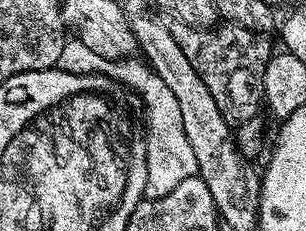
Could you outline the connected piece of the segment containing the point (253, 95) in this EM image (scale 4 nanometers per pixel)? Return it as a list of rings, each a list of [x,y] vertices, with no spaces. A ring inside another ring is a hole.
[[[177,21],[171,29],[190,64],[194,64],[194,72],[202,76],[202,84],[210,88],[214,104],[218,104],[222,116],[229,124],[248,121],[261,113],[265,101],[264,73],[268,59],[274,53],[274,47],[268,43],[267,33],[256,33],[246,27],[231,24],[201,28],[181,21]]]

